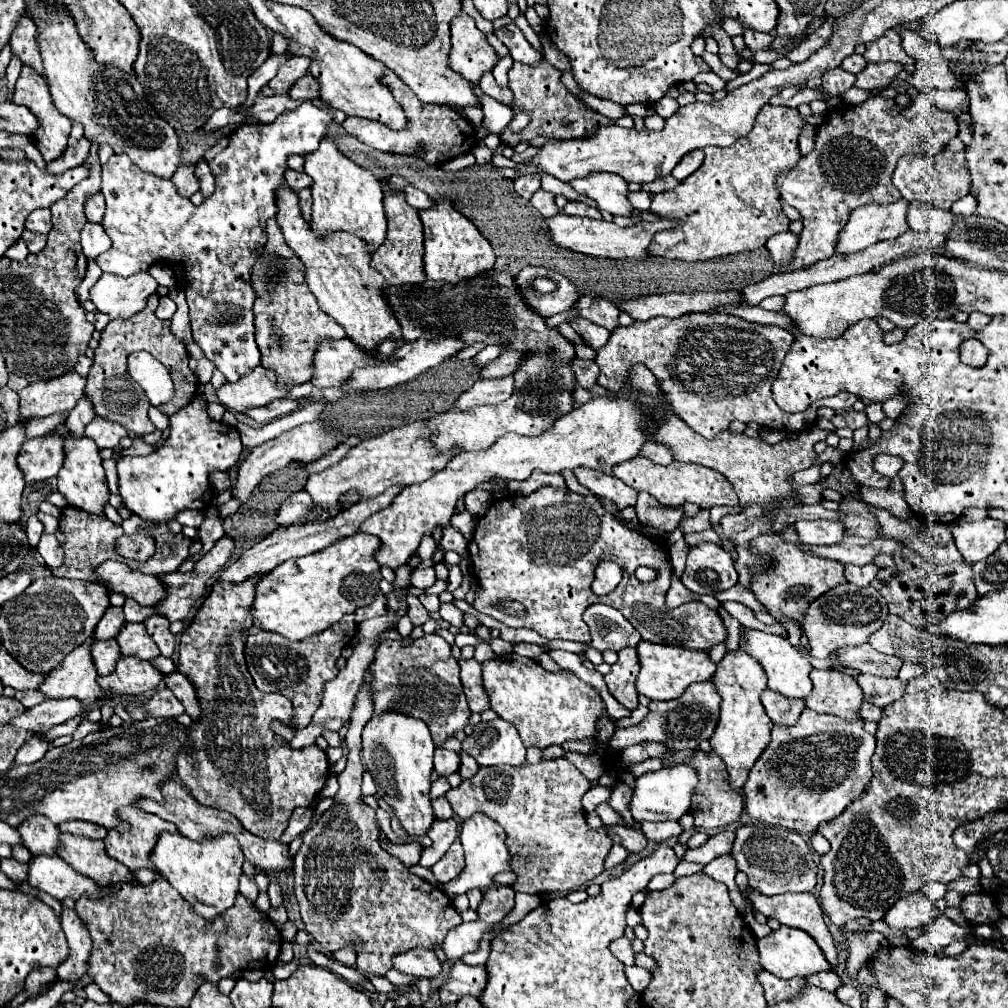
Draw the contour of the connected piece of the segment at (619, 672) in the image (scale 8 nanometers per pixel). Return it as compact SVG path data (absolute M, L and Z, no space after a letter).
M622 649L618 653L618 661L612 665L610 673L604 675L608 691L622 703L626 709L634 711L638 707L638 691L634 687L640 663L636 659L634 649Z

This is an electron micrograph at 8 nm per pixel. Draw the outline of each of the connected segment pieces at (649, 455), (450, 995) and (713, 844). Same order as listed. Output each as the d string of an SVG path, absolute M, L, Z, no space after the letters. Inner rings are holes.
M652 441L644 443L638 455L644 455L646 459L650 459L652 463L658 463L658 465L668 465L674 461L672 453L666 447L660 447L660 443L652 443Z
M456 961L450 967L450 979L446 979L442 983L440 1003L442 1005L454 1005L458 999L462 999L466 995L480 999L484 987L486 987L486 981L488 981L486 965L470 967L462 961Z
M720 831L720 833L712 835L702 847L698 847L698 849L688 849L684 859L706 865L706 863L710 863L712 859L716 859L716 857L720 857L720 855L728 855L730 849L732 849L734 837L736 837L736 835L734 835L732 831Z

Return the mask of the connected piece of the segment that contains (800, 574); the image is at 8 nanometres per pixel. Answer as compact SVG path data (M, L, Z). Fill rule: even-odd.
M760 535L750 541L750 551L758 557L768 557L770 563L752 567L752 579L750 579L750 591L754 593L756 601L766 607L766 611L776 619L788 619L794 621L802 629L802 617L808 609L808 603L816 601L820 595L824 595L828 589L846 583L844 579L844 565L820 559L816 555L804 555L796 545L784 543L784 539L776 539L776 535Z

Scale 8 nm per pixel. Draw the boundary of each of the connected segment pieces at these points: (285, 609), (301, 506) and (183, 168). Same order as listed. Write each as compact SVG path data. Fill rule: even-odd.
M354 533L324 551L290 559L272 569L256 583L256 597L250 609L254 625L262 631L300 641L324 631L364 603L372 603L374 595L380 591L378 583L382 579L380 565L374 561L376 547L380 547L380 541L376 541L374 535Z
M298 491L294 495L290 495L278 509L276 513L276 523L278 525L290 525L294 523L296 519L302 519L304 517L304 511L308 511L310 507L310 499L308 499L308 493L306 491Z
M184 163L178 167L176 175L172 177L172 183L176 183L178 191L184 195L184 197L190 197L194 195L196 191L200 191L200 181L196 177L196 163Z

